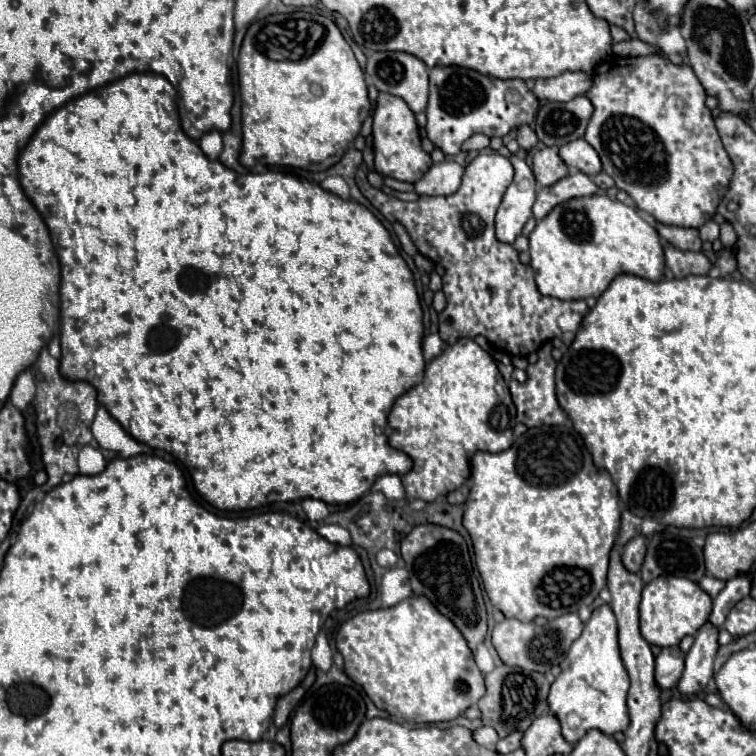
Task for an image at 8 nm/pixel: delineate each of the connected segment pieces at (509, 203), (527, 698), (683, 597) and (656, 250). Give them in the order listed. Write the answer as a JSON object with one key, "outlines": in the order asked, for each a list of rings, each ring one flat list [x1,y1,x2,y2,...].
{"outlines":[[[511,155,511,163,515,167,515,177,503,195,495,217,497,239,505,243,513,243,521,233,523,225,531,217,531,207,537,195,537,181,531,167,517,155]],[[499,665,491,673,485,675,485,687,487,693,483,699,479,699,477,707,481,711,483,725,489,725,497,731,497,735,503,739,515,731,527,731,527,727,539,719,539,715,547,713,547,693,549,693,549,681,545,675,535,671,525,671,519,667]],[[657,577,643,587,641,593,641,635,657,647,679,645,685,635,695,635,711,613,711,597,685,577]],[[589,195,557,205,531,231,529,253,539,293,569,301,603,295,611,279,621,273,651,281,661,281,665,273,665,253,657,229,637,209,607,195]]]}

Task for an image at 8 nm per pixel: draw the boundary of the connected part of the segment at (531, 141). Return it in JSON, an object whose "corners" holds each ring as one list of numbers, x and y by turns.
{"corners":[[527,125,519,127,519,131,517,131,517,143,519,143,521,149,525,149,525,151,535,149,535,145,537,145,537,135,535,135,535,131,533,131,531,127,527,127]]}

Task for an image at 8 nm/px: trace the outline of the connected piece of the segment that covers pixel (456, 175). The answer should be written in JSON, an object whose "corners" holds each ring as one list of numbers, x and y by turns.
{"corners":[[455,161,435,163,421,181,415,183,415,191,419,195,453,195,463,179,463,167]]}

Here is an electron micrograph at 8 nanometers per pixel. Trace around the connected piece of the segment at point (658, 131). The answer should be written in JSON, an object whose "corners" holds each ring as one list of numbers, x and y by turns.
{"corners":[[657,53,655,55,645,55,645,57,617,57,617,55,613,55,595,69,593,87,587,91,587,97,593,103,595,111,591,115,591,121,589,121,589,127,587,127,587,133,585,133,585,141,589,145,593,145,593,149,599,153,601,163,603,163,603,171,615,181,615,185,621,191,625,191,635,201,639,211,649,213,657,223,673,225,673,227,695,227,695,229,699,229,701,225,705,225,707,221,713,219,713,215,717,213,717,207,723,199,723,193,727,193,727,185,731,181,733,167,731,167,731,159,729,159,729,155,727,155,727,151,725,151,725,147,719,139,711,109,705,105,707,91,699,83,699,79,697,79,697,75,695,75,695,71,691,69,689,63,675,65,673,61,669,61,667,57,657,55]]}

